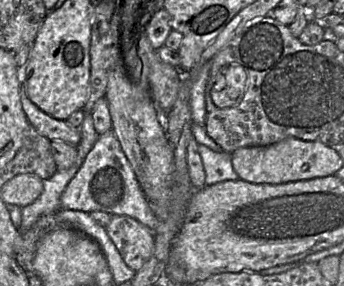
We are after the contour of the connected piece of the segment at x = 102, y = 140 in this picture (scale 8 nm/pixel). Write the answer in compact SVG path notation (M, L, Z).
M112 129L98 135L78 172L67 184L60 198L60 209L83 212L103 211L111 215L126 215L139 221L152 232L159 224L148 199L141 189Z

